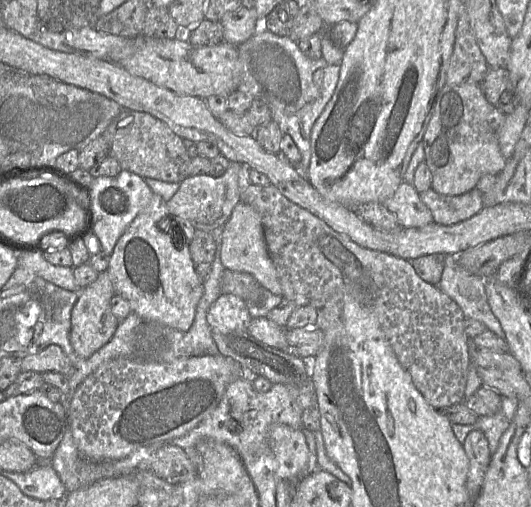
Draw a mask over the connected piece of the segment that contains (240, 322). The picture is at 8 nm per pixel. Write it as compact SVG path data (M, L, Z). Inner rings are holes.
M221 294L207 312L211 329L222 334L247 332L252 318L246 302L233 294Z

